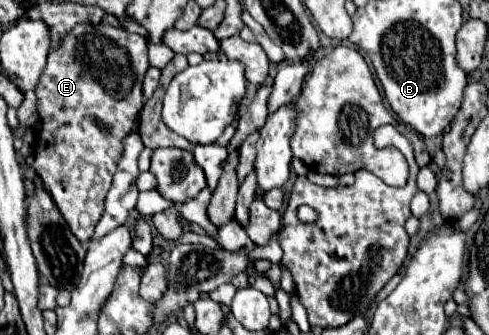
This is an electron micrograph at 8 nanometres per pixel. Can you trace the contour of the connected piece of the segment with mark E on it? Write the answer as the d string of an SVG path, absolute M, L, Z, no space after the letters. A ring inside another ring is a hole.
M77 24L61 46L51 50L47 66L43 68L35 94L39 116L39 140L35 148L33 168L43 178L45 190L55 200L59 212L69 224L71 232L87 242L101 216L105 194L111 188L117 162L123 156L123 140L139 128L139 114L143 108L143 76L147 72L147 40L139 34L129 34L111 24Z

